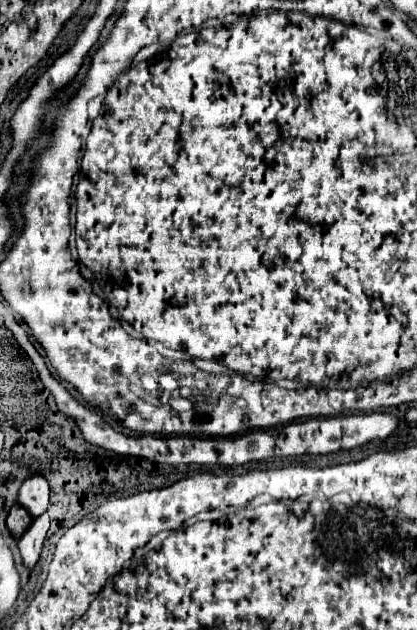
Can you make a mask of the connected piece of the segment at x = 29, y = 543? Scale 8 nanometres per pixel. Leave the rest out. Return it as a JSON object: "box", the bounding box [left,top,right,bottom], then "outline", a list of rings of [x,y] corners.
{"box":[18,514,50,570],"outline":[[[42,514],[42,516],[34,518],[32,526],[18,540],[18,548],[20,548],[20,554],[22,554],[24,566],[28,570],[32,570],[40,560],[40,552],[42,552],[42,544],[46,540],[46,534],[48,534],[48,526],[50,526],[48,514]]]}

